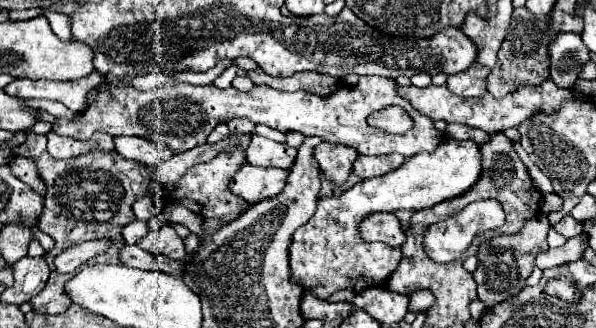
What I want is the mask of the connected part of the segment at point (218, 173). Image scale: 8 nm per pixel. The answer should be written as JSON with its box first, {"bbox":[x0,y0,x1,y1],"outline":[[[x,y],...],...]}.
{"bbox":[172,134,252,222],"outline":[[[236,134],[236,148],[234,150],[222,152],[214,160],[210,160],[206,164],[198,164],[192,170],[188,170],[186,176],[182,178],[180,186],[176,186],[172,198],[182,202],[186,208],[190,208],[192,212],[196,212],[202,218],[218,216],[218,218],[224,218],[226,222],[234,220],[240,214],[240,210],[244,210],[246,204],[244,204],[244,198],[238,198],[236,194],[230,192],[228,182],[240,170],[240,166],[246,162],[246,148],[250,144],[250,138],[252,138],[250,134]]]}

